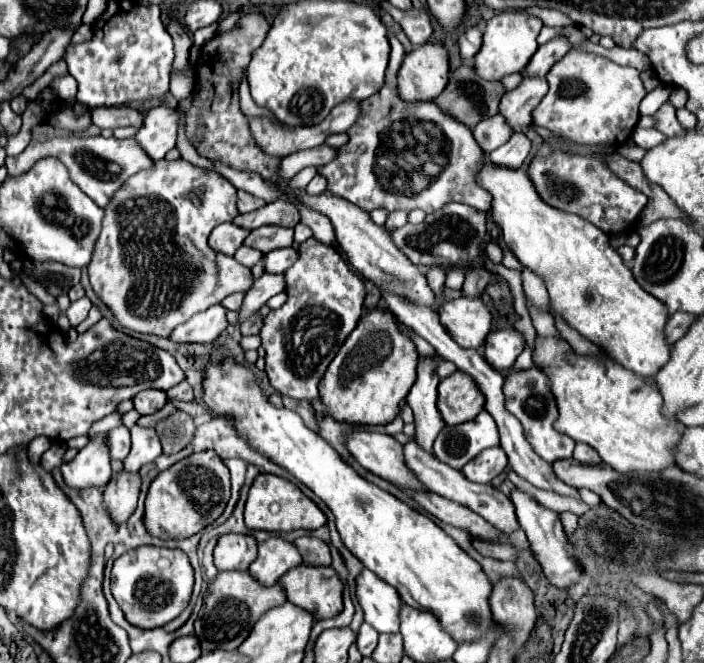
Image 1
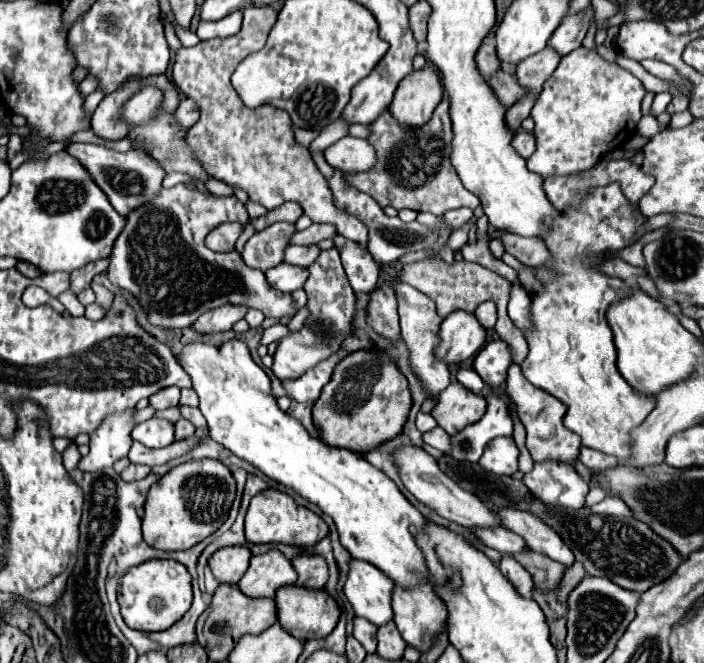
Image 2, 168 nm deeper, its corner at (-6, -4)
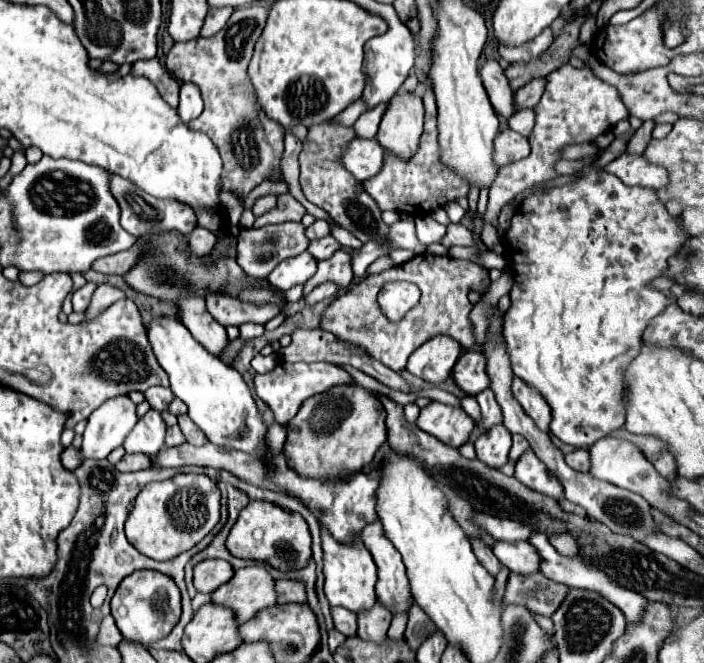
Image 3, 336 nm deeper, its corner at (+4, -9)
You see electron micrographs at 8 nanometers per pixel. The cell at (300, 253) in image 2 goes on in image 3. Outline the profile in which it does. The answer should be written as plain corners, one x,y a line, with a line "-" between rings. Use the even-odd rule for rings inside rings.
328,235
326,239
318,239
318,241
310,241
310,245
308,245
308,253
314,257
314,259
318,259
318,261
322,261
322,259
328,259
336,249
340,247
340,243
332,237
332,235

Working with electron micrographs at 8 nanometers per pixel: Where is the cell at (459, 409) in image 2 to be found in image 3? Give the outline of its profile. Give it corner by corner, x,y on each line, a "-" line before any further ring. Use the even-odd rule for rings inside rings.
432,401
420,411
416,425
422,431
434,435
438,441
450,447
460,447
468,441
474,429
474,419
466,415
462,407

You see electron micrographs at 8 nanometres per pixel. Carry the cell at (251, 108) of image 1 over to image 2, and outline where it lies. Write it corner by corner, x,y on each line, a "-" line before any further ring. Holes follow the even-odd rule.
294,127
293,131
296,142
298,142
298,144
302,144
302,146
306,146
306,148
308,148
308,146
310,146
310,142
318,136
318,132
316,132
316,130

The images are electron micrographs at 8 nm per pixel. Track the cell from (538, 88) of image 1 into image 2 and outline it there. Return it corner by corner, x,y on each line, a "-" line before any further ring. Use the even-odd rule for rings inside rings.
546,46
544,50
540,50
540,54
534,54
532,58
520,62
520,66
516,68
518,82
530,88
530,94
538,96
542,92
544,82
556,70
558,62
560,62
560,54
556,54
550,46

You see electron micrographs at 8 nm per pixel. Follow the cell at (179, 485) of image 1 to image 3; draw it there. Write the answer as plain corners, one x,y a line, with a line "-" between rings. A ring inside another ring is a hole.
178,473
166,481
148,483
136,497
126,521
128,541
156,561
174,559
204,539
220,519
220,489
204,473

